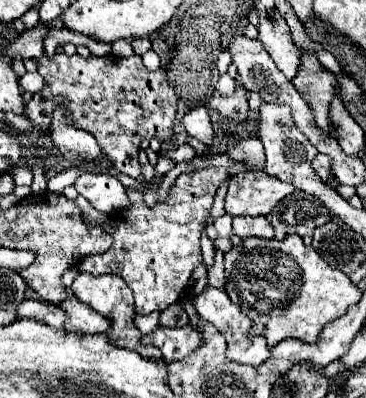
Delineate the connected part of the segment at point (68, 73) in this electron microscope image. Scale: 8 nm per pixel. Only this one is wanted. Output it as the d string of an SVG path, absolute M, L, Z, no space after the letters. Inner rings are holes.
M153 39L153 49L161 57L161 67L153 73L145 69L139 55L133 57L117 57L105 55L95 57L89 55L83 59L81 55L53 55L53 57L39 57L37 71L45 79L45 87L33 95L33 99L25 105L25 115L33 123L33 127L41 129L43 135L37 139L35 157L49 157L53 149L53 141L49 139L49 125L55 111L55 105L67 105L71 109L71 121L75 121L77 129L91 133L103 153L109 157L111 165L133 177L141 177L141 167L137 161L139 141L153 139L171 141L175 139L173 119L177 113L177 95L167 83L167 61L169 61L169 45L161 39ZM139 133L139 135L135 135Z

